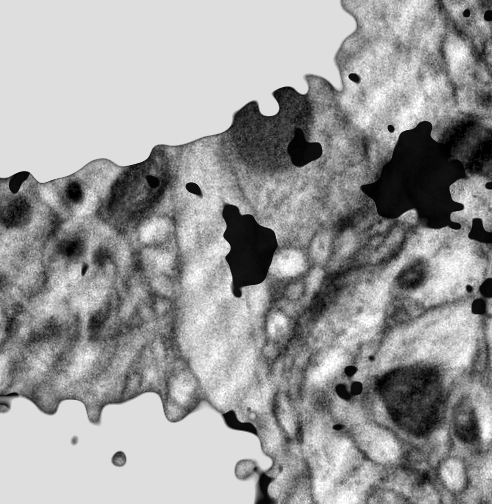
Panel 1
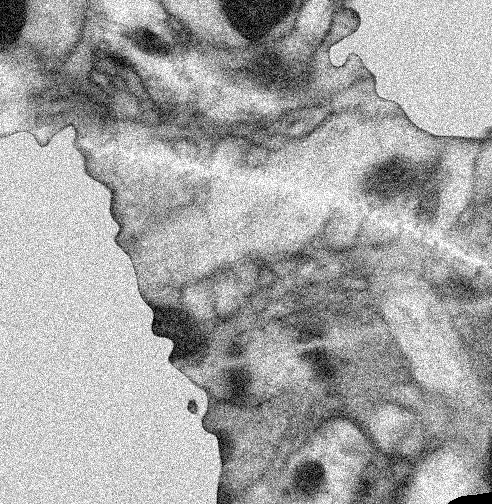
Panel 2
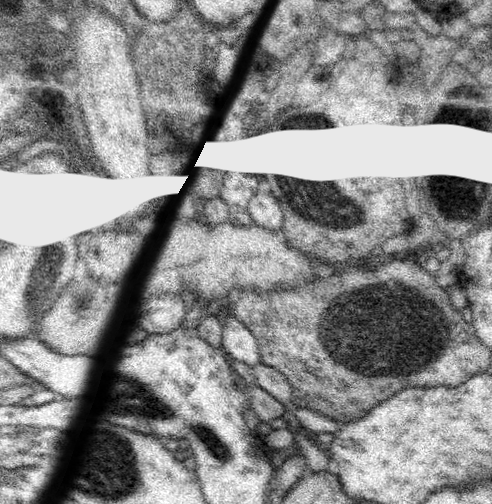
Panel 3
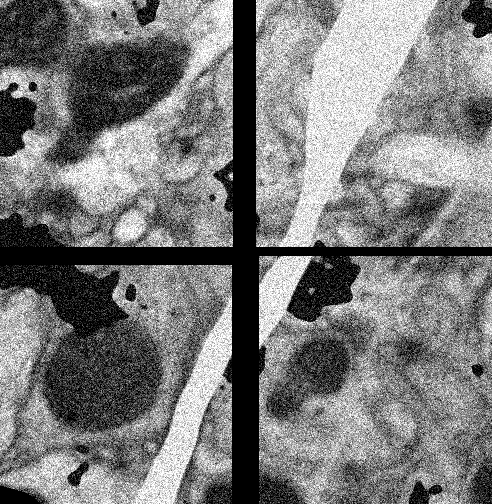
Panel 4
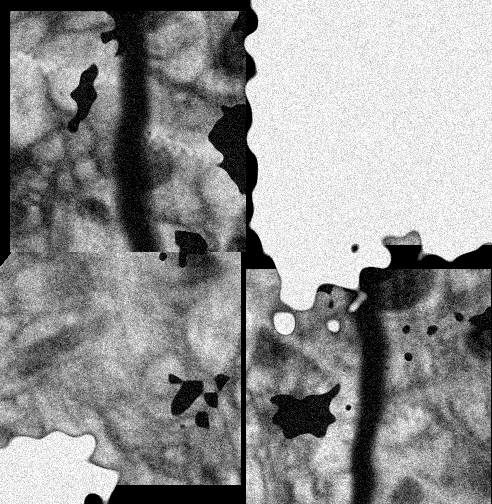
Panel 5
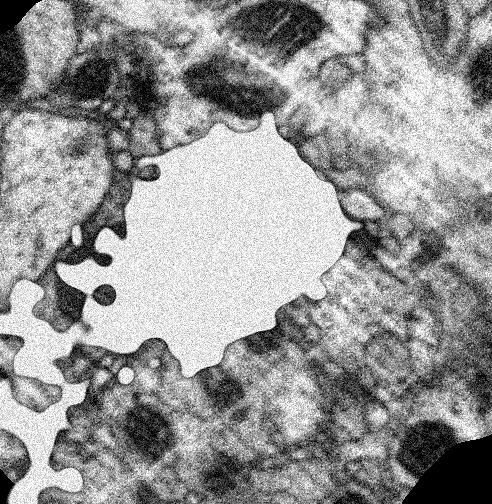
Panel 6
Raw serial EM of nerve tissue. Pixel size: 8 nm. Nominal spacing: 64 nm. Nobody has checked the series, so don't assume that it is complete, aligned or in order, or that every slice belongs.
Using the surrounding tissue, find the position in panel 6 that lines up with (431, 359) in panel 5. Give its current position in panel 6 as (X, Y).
(345, 458)

